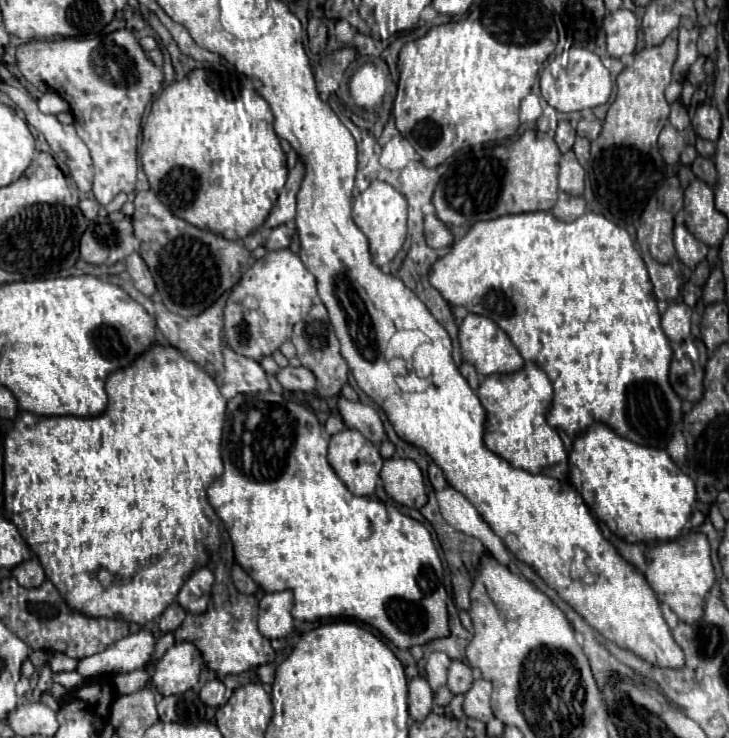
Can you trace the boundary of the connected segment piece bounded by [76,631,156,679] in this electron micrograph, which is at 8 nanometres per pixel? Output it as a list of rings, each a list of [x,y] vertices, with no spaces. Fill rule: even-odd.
[[[148,631],[132,633],[110,645],[106,651],[82,659],[76,671],[88,679],[108,673],[130,673],[142,669],[154,651],[154,643],[156,641],[152,633]]]

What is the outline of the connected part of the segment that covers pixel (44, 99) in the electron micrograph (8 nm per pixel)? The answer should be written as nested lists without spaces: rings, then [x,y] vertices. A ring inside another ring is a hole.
[[[44,93],[40,95],[38,99],[38,109],[42,113],[48,113],[48,115],[56,115],[56,113],[62,113],[62,111],[68,111],[68,103],[56,95],[56,93]]]

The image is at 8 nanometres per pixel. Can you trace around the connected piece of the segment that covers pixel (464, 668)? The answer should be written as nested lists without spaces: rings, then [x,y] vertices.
[[[452,661],[448,671],[448,689],[456,693],[466,693],[472,685],[472,669],[460,661]]]

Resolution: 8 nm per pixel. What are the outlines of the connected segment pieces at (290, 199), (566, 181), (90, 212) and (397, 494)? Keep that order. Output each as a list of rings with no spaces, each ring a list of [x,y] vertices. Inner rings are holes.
[[[298,161],[296,167],[288,173],[288,179],[286,179],[286,185],[284,189],[280,191],[278,199],[276,199],[276,205],[272,207],[266,223],[262,227],[278,227],[278,225],[284,225],[284,223],[290,223],[294,217],[296,217],[296,193],[300,189],[300,181],[302,181],[302,171],[304,171],[304,165]]]
[[[572,151],[564,153],[560,161],[560,191],[572,193],[575,197],[581,197],[584,191],[584,169]]]
[[[84,197],[84,199],[80,201],[80,211],[84,213],[86,219],[94,219],[94,217],[98,215],[98,209],[100,209],[100,205],[98,205],[98,201],[92,199],[92,197]]]
[[[386,459],[380,477],[384,481],[386,493],[396,503],[420,509],[428,501],[422,471],[412,459]]]

